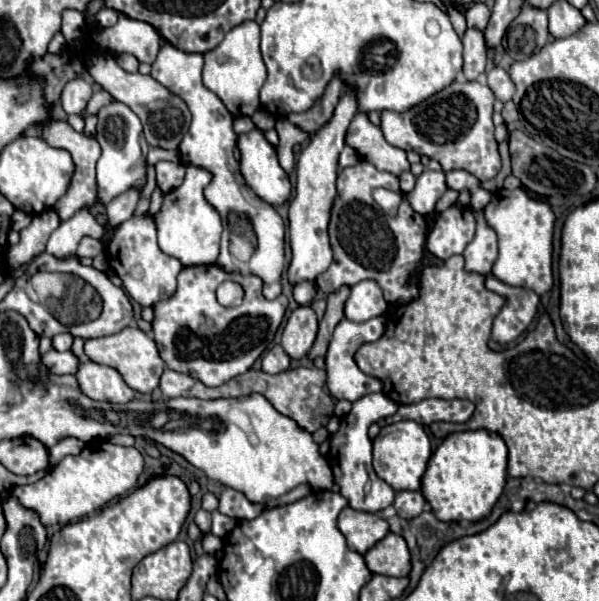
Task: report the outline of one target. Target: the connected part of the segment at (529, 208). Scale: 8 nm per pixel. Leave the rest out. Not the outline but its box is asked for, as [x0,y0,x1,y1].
[483,189,555,295]

